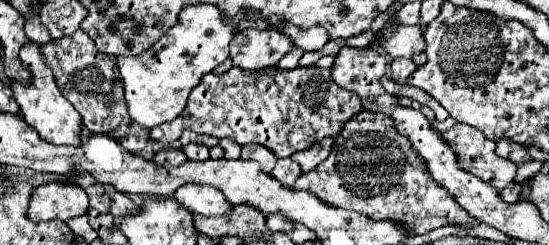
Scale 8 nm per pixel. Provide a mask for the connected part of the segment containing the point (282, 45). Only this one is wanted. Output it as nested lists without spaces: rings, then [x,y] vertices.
[[[246,29],[238,31],[230,41],[230,59],[236,67],[258,71],[278,65],[292,47],[294,45],[274,29]]]

